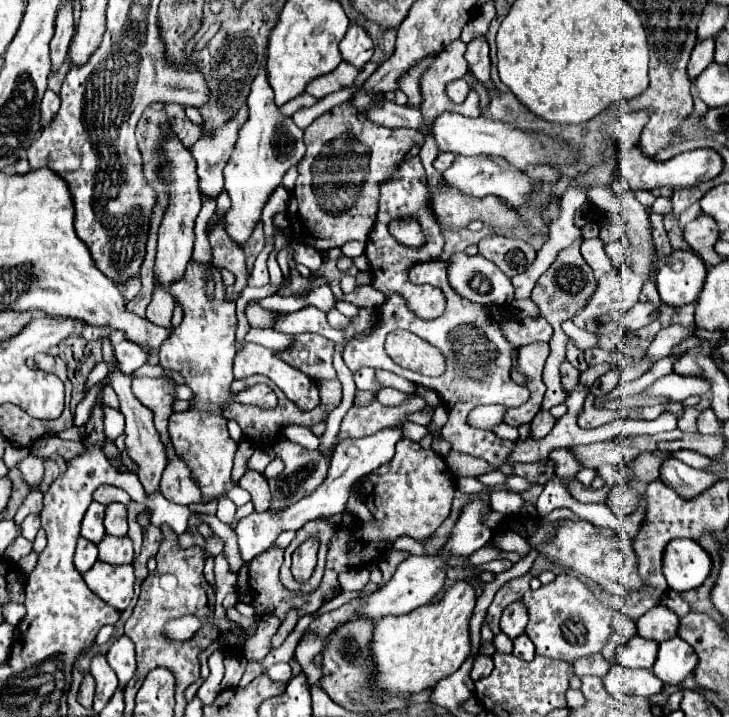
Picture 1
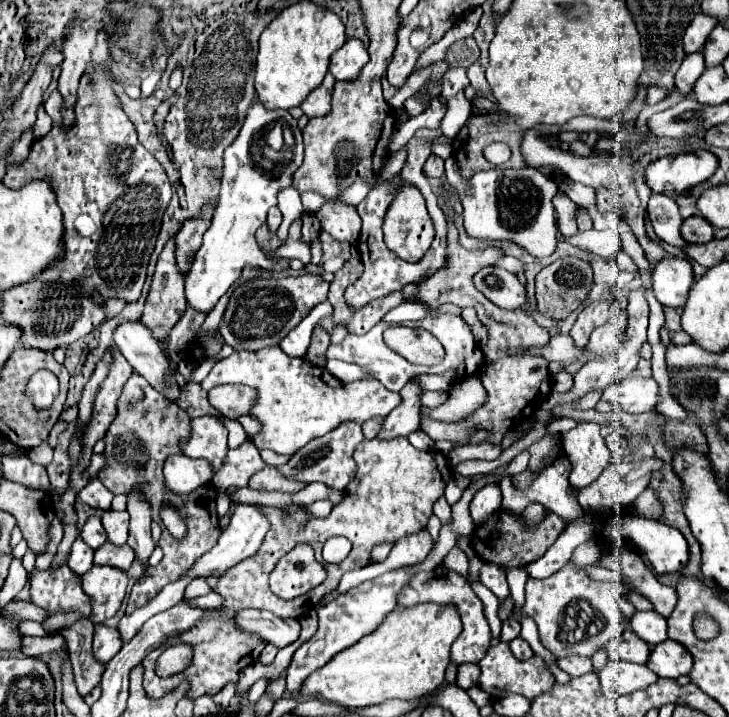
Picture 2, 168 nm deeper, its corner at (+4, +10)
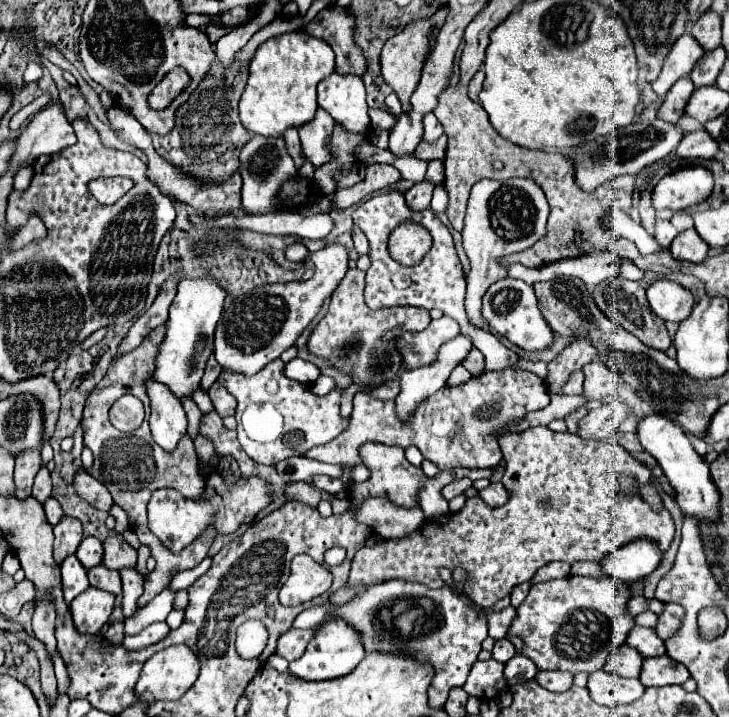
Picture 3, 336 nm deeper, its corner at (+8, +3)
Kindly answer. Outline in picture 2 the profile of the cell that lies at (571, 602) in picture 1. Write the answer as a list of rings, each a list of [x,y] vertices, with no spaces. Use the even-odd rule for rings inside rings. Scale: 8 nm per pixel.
[[[564,567],[546,579],[530,577],[526,581],[524,611],[536,621],[542,645],[558,659],[568,655],[592,657],[596,649],[604,647],[628,627],[614,595],[608,589],[608,583],[592,581],[582,571],[572,567]]]

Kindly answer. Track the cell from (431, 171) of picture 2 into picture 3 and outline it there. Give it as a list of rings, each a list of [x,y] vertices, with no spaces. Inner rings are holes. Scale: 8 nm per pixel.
[[[418,182],[418,184],[414,184],[414,186],[404,194],[408,208],[414,208],[416,212],[430,208],[432,192],[434,192],[434,186],[432,186],[430,182]]]

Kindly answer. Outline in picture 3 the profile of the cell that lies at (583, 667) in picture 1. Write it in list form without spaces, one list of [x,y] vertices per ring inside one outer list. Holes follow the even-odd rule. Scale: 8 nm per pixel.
[[[552,670],[552,672],[538,672],[536,674],[536,682],[550,690],[550,692],[566,692],[572,688],[572,682],[574,682],[574,676],[568,674],[568,672],[558,672],[558,670]]]

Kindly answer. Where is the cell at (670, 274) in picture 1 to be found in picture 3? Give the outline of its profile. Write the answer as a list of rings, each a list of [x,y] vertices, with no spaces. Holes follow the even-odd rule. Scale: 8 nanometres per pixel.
[[[658,280],[646,290],[652,312],[664,322],[682,322],[694,308],[694,296],[670,280]]]

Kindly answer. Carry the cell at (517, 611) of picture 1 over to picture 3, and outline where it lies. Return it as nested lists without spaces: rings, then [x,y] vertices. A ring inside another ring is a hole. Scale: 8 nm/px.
[[[506,638],[496,640],[494,650],[492,650],[492,658],[494,658],[496,662],[506,664],[506,662],[508,662],[508,660],[510,660],[514,654],[516,654],[516,648],[514,648],[514,644],[512,644],[510,640],[506,640]]]

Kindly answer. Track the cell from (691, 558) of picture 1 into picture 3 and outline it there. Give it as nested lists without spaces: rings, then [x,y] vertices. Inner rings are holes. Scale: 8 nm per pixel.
[[[634,540],[602,558],[602,568],[616,580],[632,584],[658,568],[662,552],[650,540]]]

